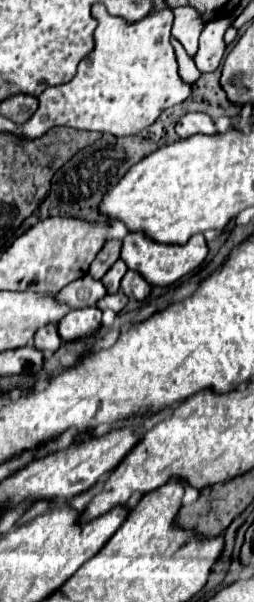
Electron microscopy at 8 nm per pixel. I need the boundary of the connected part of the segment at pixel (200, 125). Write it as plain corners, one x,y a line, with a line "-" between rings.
202,112
184,114
176,126
176,134
180,138
194,136
194,134
214,134
214,132
216,132
216,128
214,128
212,118
208,114
202,114

